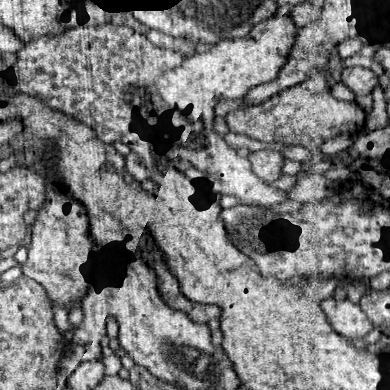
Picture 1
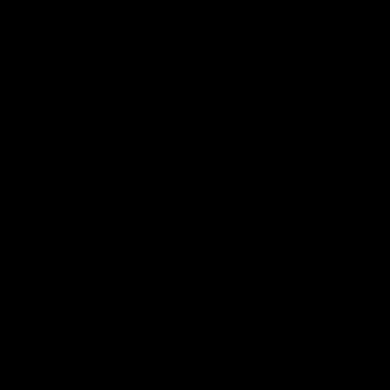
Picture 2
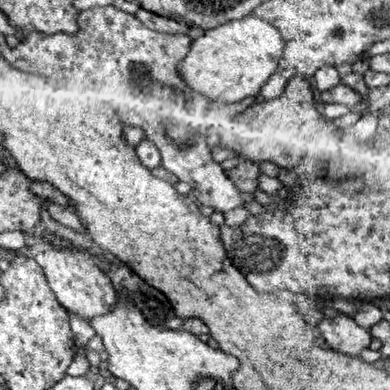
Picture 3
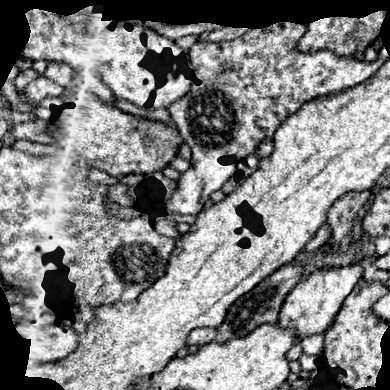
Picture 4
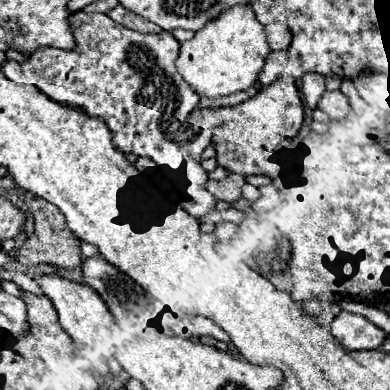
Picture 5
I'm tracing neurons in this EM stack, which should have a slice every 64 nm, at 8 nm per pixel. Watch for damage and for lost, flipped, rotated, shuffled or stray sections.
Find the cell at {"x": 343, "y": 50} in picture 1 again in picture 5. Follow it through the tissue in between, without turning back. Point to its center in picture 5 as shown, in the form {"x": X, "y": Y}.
{"x": 313, "y": 85}

